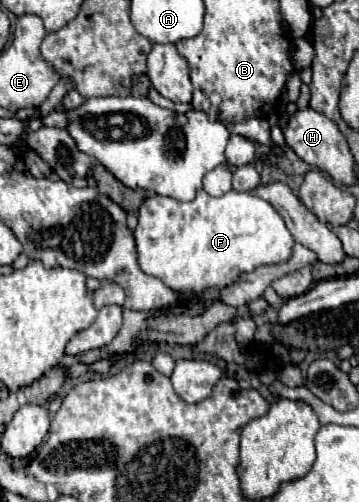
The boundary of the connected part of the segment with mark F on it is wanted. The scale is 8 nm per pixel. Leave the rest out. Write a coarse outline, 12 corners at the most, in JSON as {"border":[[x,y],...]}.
{"border":[[233,189],[153,195],[133,235],[141,271],[201,315],[243,273],[289,259],[271,203]]}

